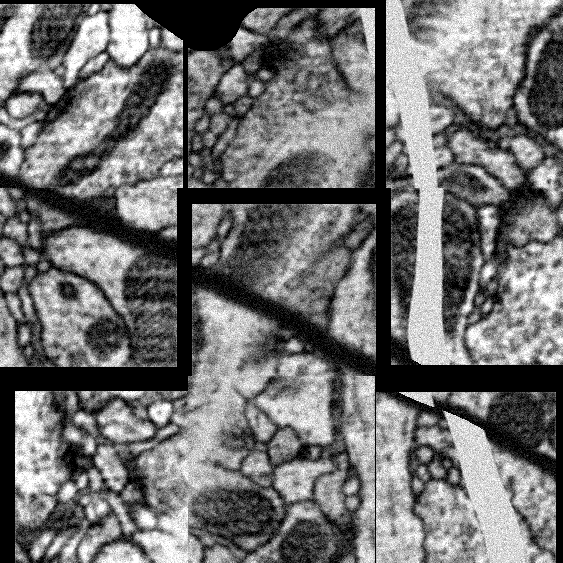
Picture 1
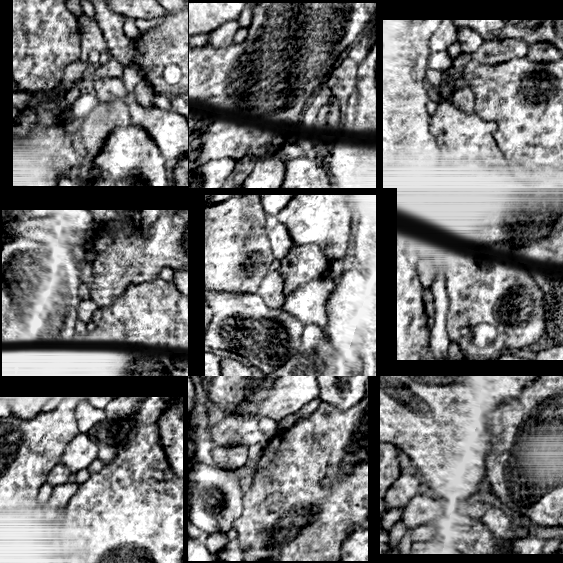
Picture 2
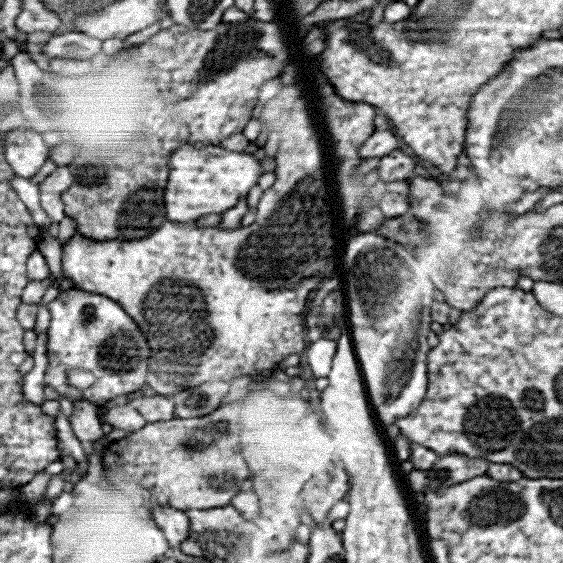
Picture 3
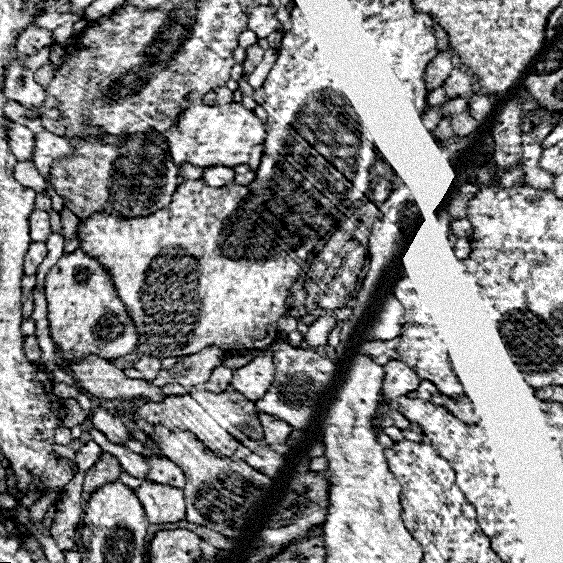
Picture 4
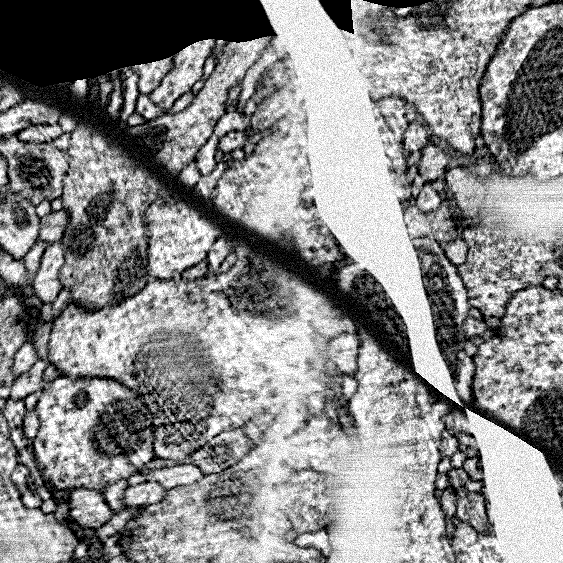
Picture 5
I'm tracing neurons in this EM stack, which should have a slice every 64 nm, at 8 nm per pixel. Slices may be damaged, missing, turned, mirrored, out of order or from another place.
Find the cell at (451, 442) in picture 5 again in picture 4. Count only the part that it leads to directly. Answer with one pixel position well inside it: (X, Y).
(401, 379)

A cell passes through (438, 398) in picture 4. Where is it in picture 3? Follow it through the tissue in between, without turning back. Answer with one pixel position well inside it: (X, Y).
(423, 458)

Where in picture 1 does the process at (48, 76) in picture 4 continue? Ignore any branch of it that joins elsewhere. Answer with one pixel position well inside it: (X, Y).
(30, 134)

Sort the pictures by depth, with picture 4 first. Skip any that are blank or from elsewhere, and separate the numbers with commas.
4, 1, 2, 3, 5

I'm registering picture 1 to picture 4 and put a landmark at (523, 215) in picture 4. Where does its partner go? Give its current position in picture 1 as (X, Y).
(544, 267)

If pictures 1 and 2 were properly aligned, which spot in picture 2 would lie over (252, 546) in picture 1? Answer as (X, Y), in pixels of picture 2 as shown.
(267, 366)

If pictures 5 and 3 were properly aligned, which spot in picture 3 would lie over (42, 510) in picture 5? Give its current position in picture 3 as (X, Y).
(42, 410)

